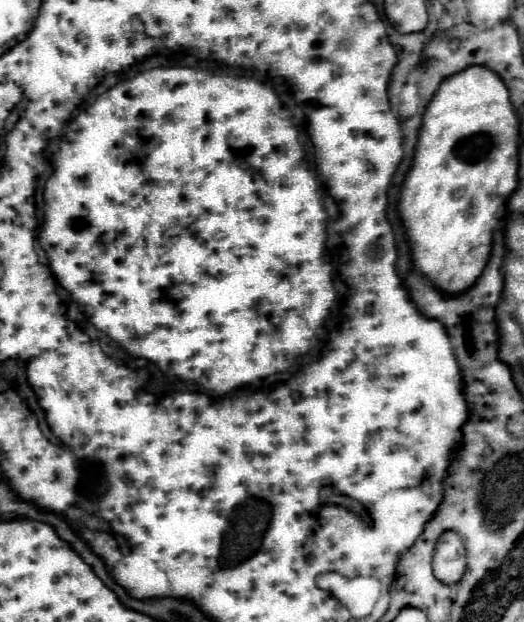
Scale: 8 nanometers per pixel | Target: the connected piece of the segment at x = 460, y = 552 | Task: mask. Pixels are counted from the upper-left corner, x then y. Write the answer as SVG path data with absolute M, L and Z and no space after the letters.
M443 532L435 556L433 556L433 574L444 584L457 584L465 574L465 546L457 532Z

